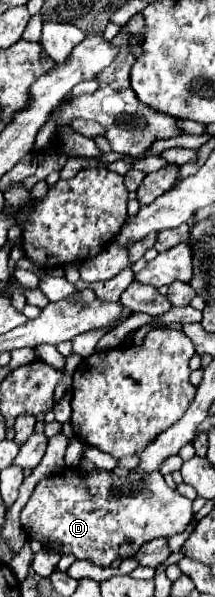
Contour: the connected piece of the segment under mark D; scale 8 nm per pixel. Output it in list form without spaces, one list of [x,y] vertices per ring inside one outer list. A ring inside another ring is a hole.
[[[64,469],[42,479],[20,511],[24,533],[44,541],[52,551],[72,553],[76,559],[110,567],[118,555],[130,559],[144,543],[182,533],[192,521],[192,501],[170,489],[158,471],[148,477],[128,475],[124,479],[108,471],[78,471],[76,475],[74,481],[74,469]]]

